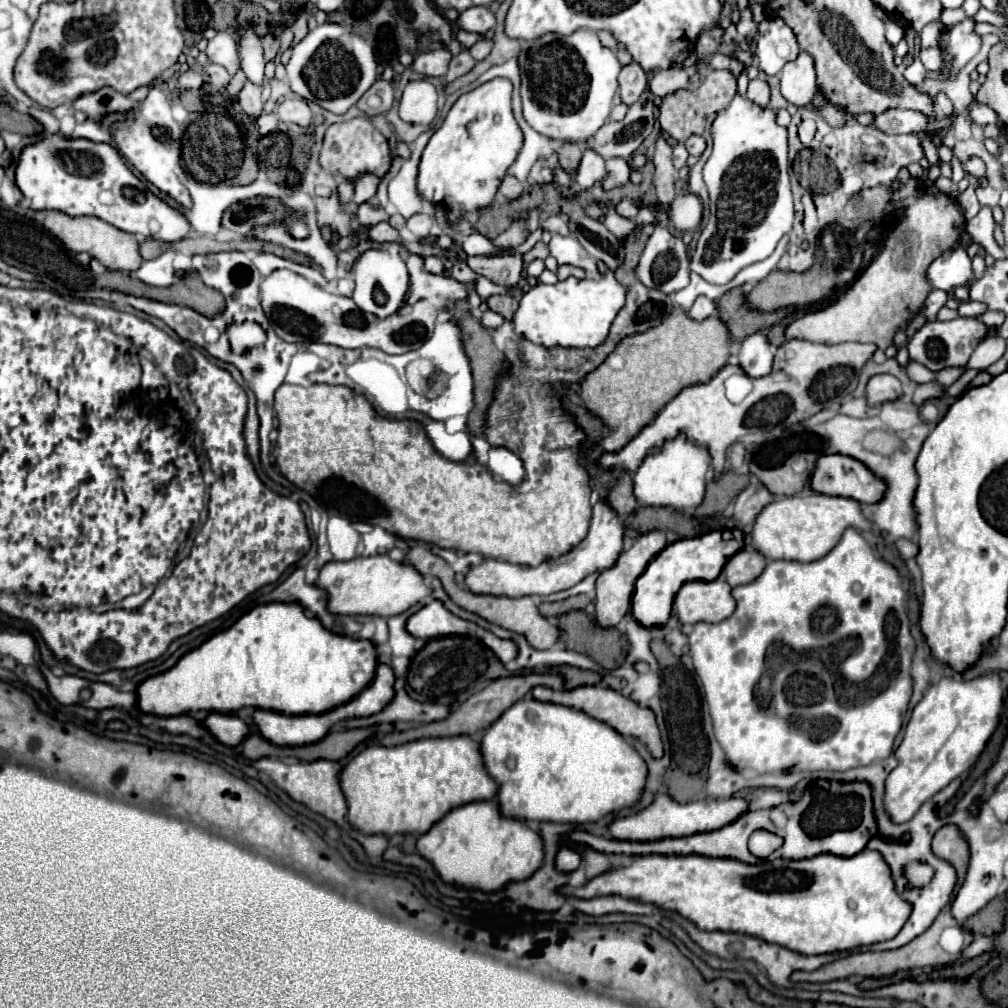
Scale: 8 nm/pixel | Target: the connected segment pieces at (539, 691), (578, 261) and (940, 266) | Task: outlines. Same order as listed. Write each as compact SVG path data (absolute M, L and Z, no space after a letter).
M534 687L532 689L532 697L538 701L548 701L548 703L560 703L566 707L574 707L578 711L588 713L590 717L610 725L612 729L616 729L620 735L630 735L630 737L638 737L642 743L646 743L648 751L652 753L652 757L662 757L662 741L660 741L660 731L654 719L654 713L650 709L638 707L634 701L630 701L628 697L620 695L618 691L612 689L602 689L602 687L576 687L570 691L554 691L548 687Z
M552 235L552 241L548 243L550 255L558 261L558 265L576 265L584 269L586 273L598 273L596 269L596 259L574 239L574 237L562 237L562 235Z
M954 247L942 253L936 261L932 261L926 273L928 283L934 289L942 289L946 293L958 285L966 285L970 277L972 277L970 257L962 247Z

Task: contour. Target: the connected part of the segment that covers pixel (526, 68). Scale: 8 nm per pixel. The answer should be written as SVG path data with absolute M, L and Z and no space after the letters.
M578 29L568 37L546 33L534 39L532 45L534 47L530 47L530 55L518 55L518 65L522 75L520 95L522 95L524 119L532 129L556 141L572 141L572 143L588 141L606 123L608 113L612 109L612 99L618 89L618 73L622 67L614 51L604 47L598 35L588 29Z

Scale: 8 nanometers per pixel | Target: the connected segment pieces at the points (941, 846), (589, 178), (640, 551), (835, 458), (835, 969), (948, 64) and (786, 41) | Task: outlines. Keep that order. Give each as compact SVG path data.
M954 825L942 827L934 835L932 851L942 861L948 861L956 869L958 877L964 877L964 869L966 869L966 861L968 861L968 843L964 841L964 837L960 837L958 827L954 827Z
M586 149L576 173L576 183L580 189L590 189L594 183L602 181L606 175L604 171L604 159L598 153L592 153L592 149Z
M650 531L640 535L634 545L628 551L622 551L616 565L610 569L604 569L596 581L596 623L600 627L614 627L618 625L618 621L630 611L630 597L632 597L632 589L636 583L636 577L640 577L640 573L644 573L644 569L648 567L650 559L656 557L656 553L660 553L666 547L666 535L662 531Z
M836 453L818 457L810 475L810 489L826 495L852 497L860 503L872 503L882 497L884 481L854 457Z
M940 913L936 917L936 921L916 939L912 939L908 945L900 947L900 949L894 949L894 951L880 951L880 953L874 953L874 951L866 951L866 953L852 953L844 959L838 959L838 961L832 961L832 963L826 963L822 965L820 969L816 971L794 971L790 975L790 981L798 983L798 981L810 981L810 983L824 983L824 981L836 981L836 979L846 979L850 975L864 975L864 977L888 977L888 975L894 975L898 971L906 971L906 969L914 969L914 967L940 967L940 965L948 965L952 961L956 961L954 955L948 955L946 951L940 951L940 945L938 945L938 939L940 939L940 933L946 929L946 927L952 927L956 925L956 921L952 921L952 915L950 913Z
M964 19L954 27L944 27L940 33L942 67L938 71L928 71L928 79L954 81L956 75L966 67L966 63L980 51L982 37L974 31L976 21Z
M778 17L764 19L758 25L758 31L760 35L756 41L756 59L766 75L780 73L788 61L800 55L800 47L792 29Z

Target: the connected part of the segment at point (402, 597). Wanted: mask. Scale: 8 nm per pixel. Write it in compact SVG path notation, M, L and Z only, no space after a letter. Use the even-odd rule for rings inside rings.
M388 555L358 557L352 561L330 561L320 569L316 585L328 593L328 611L340 615L392 617L430 595L430 587L412 565L396 563Z

